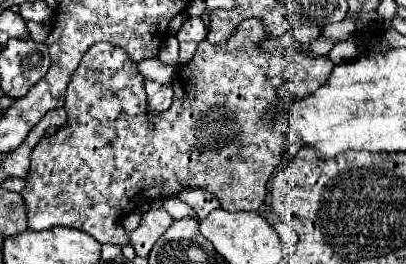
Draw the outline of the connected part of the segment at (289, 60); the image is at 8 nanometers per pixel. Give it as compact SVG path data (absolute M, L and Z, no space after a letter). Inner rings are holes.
M245 20L237 30L235 34L229 38L229 42L221 44L221 46L213 46L209 44L207 40L203 40L193 56L193 60L185 66L179 66L175 70L175 78L173 78L173 90L175 90L175 96L173 96L173 104L167 112L163 114L149 114L149 108L147 108L147 94L145 94L145 86L143 86L143 76L141 72L137 70L137 64L129 58L127 52L123 52L121 48L113 46L113 44L107 44L107 42L99 42L95 46L91 46L87 50L87 54L83 56L77 72L73 74L73 80L69 82L69 88L67 88L67 100L65 100L65 110L69 114L69 122L67 126L59 128L53 136L43 136L39 140L39 144L33 148L31 152L31 172L27 176L27 186L21 190L21 196L27 204L27 218L29 218L29 228L31 230L47 230L47 228L55 228L55 226L69 226L69 228L77 228L81 232L87 232L89 236L93 236L97 242L105 244L105 242L111 242L111 244L127 244L129 242L129 236L123 228L117 226L117 220L127 216L129 212L133 212L135 208L147 204L149 200L157 198L157 196L171 196L171 194L177 194L185 188L203 188L211 194L215 194L221 202L221 206L225 210L259 210L259 206L263 204L265 200L265 194L267 194L267 182L271 178L271 172L275 170L275 166L281 162L281 154L283 154L283 144L285 144L285 132L289 128L289 122L287 120L273 120L271 128L265 128L263 120L261 120L261 114L265 110L269 110L269 106L273 106L277 102L277 86L285 80L291 80L295 84L295 90L299 92L299 96L309 96L311 92L315 92L331 74L333 70L333 62L327 60L327 56L319 56L319 58L309 58L297 50L273 50L273 52L265 52L261 50L257 44L261 40L267 40L269 36L265 34L265 28L263 28L263 22L261 20Z

